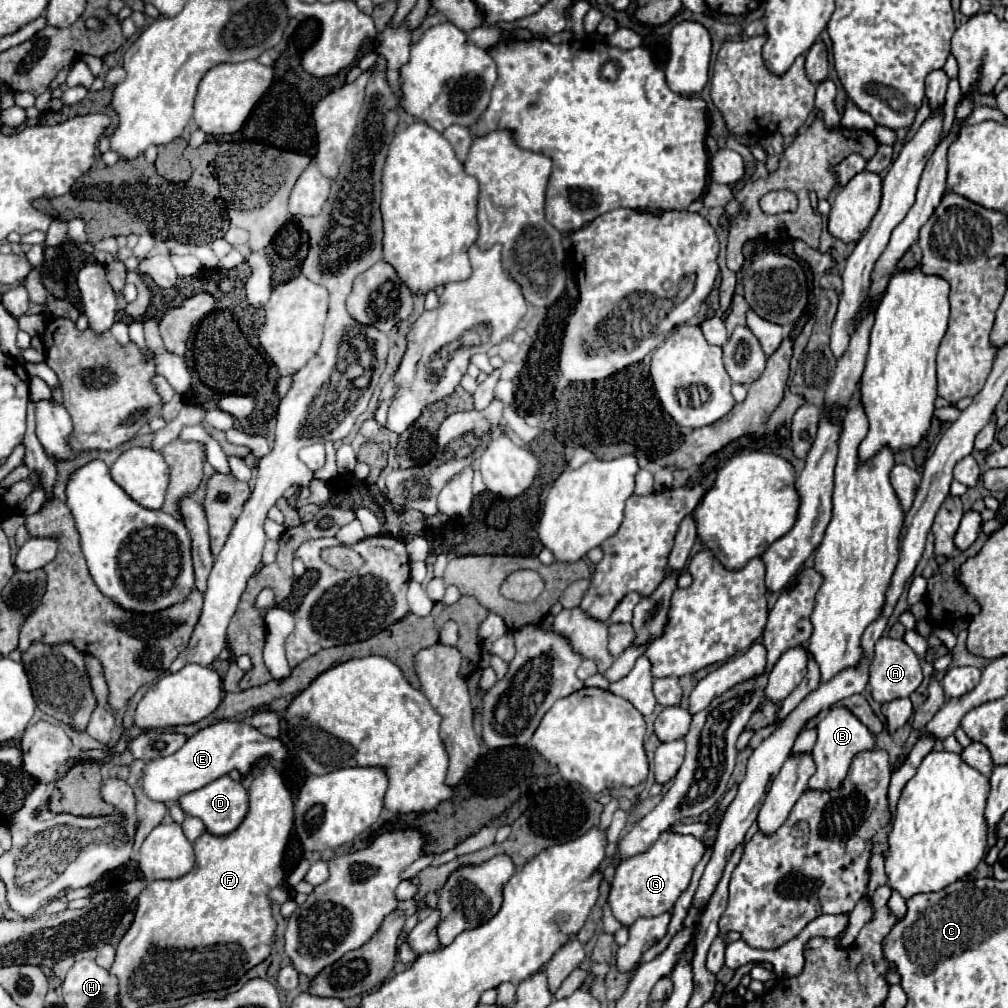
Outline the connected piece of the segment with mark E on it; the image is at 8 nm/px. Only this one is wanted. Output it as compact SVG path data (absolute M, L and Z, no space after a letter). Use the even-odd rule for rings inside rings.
M219 721L215 725L209 725L201 731L197 731L173 755L147 761L143 775L141 775L141 787L143 787L145 795L153 801L161 801L161 803L179 801L183 795L205 787L207 783L219 779L221 775L227 775L233 769L237 769L243 775L249 773L251 767L261 757L273 757L277 763L283 763L289 759L289 751L279 739L271 739L271 737L261 735L247 721L243 721L243 723Z

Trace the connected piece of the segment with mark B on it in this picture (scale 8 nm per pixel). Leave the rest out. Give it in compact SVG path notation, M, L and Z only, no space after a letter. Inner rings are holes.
M833 707L817 725L819 737L817 743L813 747L813 759L817 765L815 775L809 779L809 787L817 789L817 791L829 791L829 789L837 789L841 785L841 781L847 775L847 769L851 765L851 759L865 749L873 749L875 747L875 739L873 733L847 709L847 707Z

